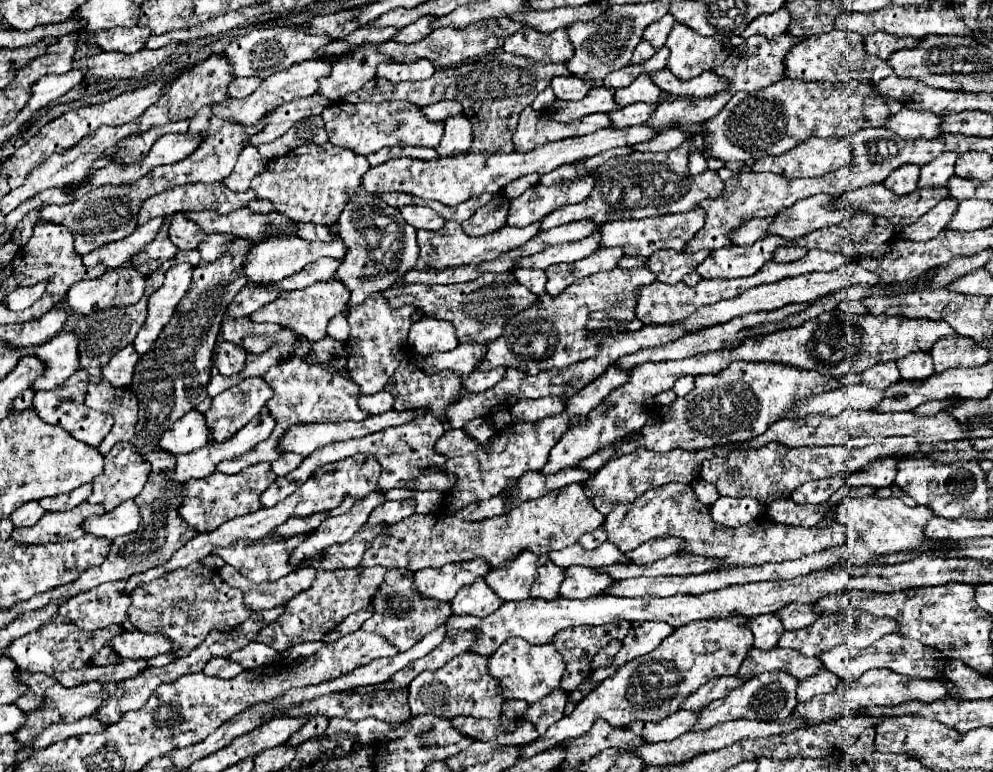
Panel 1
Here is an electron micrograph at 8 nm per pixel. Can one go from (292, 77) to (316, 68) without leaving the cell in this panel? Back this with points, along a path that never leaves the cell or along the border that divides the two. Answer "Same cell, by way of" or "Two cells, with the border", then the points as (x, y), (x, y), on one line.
Same cell, by way of (304, 75)

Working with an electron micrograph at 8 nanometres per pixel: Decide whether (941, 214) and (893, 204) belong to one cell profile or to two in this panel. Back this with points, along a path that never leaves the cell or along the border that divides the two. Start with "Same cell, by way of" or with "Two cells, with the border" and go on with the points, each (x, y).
Two cells, with the border (897, 230), (916, 224), (917, 220), (928, 214), (929, 210), (932, 210), (941, 200), (950, 197)

